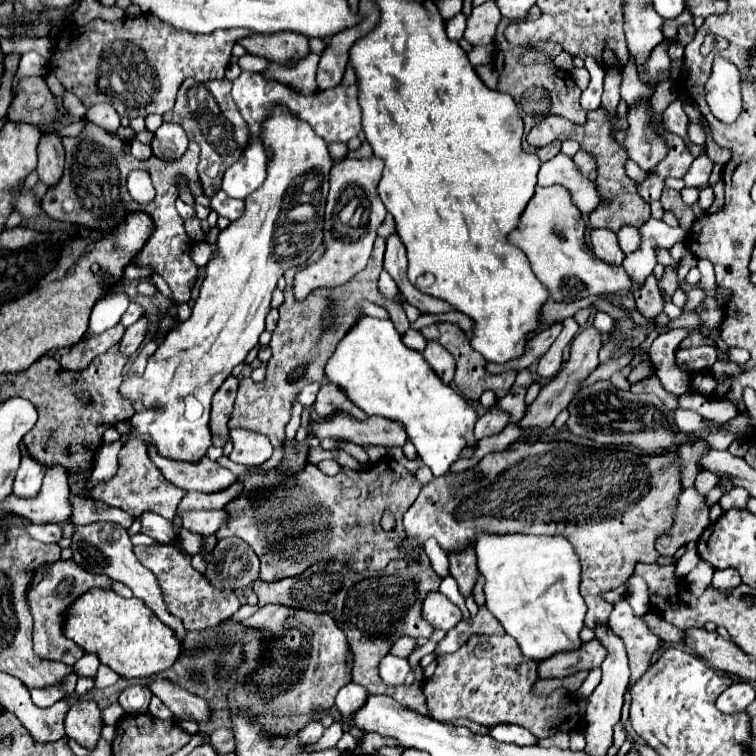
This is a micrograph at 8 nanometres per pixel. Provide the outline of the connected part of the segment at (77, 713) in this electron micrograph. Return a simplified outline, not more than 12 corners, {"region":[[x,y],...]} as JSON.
{"region":[[79,699],[65,719],[69,739],[95,749],[103,719],[95,701]]}

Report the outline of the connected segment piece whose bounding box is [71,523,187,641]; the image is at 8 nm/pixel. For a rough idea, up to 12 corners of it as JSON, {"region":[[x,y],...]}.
{"region":[[77,525],[73,561],[127,585],[185,641],[121,525]]}

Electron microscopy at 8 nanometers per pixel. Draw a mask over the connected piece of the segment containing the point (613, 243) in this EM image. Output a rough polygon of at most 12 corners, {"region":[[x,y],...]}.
{"region":[[591,231],[593,253],[611,265],[623,263],[617,235]]}

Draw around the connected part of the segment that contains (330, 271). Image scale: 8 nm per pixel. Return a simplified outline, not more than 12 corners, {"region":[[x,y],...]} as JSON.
{"region":[[383,161],[331,169],[325,255],[293,279],[295,299],[363,271],[387,211]]}

